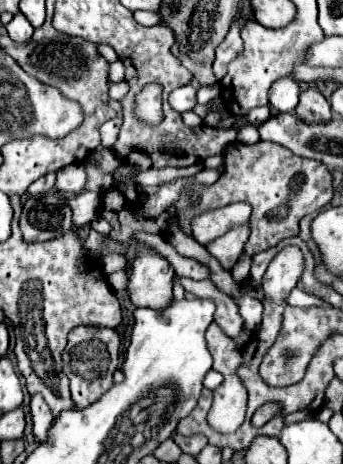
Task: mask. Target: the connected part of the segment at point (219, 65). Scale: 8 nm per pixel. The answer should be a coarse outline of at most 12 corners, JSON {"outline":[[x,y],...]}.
{"outline":[[235,20],[217,46],[213,72],[217,80],[227,74],[227,64],[241,52],[241,26]]}

